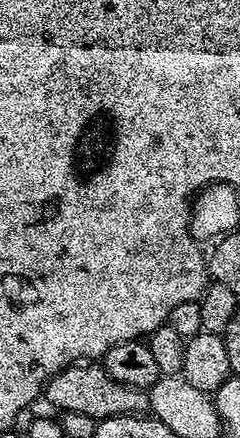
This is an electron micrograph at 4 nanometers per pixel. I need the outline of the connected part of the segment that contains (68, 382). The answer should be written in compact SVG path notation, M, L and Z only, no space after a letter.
M74 363L59 371L45 384L44 400L49 400L57 411L102 417L135 417L148 414L151 399L148 392L127 387L111 377L101 363Z

